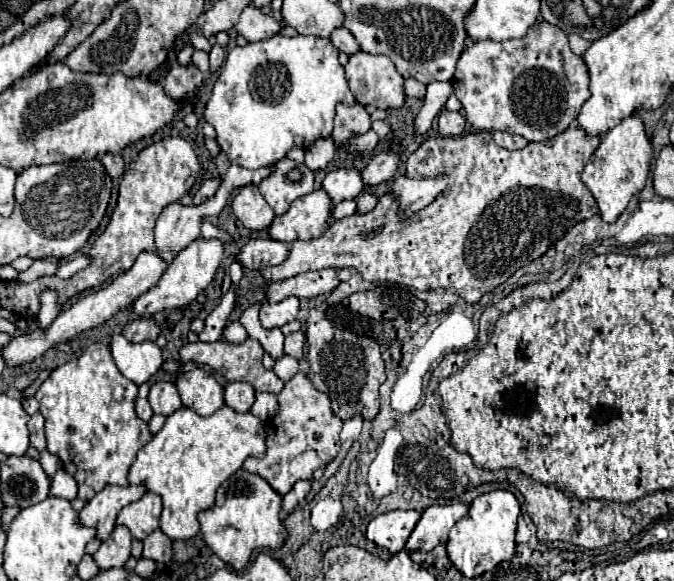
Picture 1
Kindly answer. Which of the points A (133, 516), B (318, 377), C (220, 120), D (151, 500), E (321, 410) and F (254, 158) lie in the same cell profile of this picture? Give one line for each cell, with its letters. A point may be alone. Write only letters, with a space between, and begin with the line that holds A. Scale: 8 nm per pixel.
A D
B
C F
E

